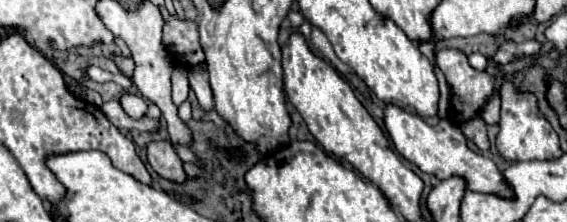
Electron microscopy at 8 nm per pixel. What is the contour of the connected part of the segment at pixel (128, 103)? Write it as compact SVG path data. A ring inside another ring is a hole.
M125 94L121 98L121 106L133 120L139 120L147 114L147 102L141 100L141 96L137 96L137 94Z

